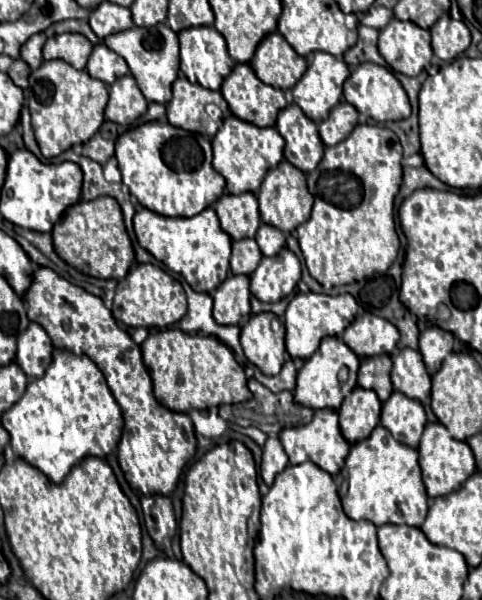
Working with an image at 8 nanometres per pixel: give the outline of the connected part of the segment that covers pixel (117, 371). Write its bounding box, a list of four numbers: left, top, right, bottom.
[25,268,197,496]

